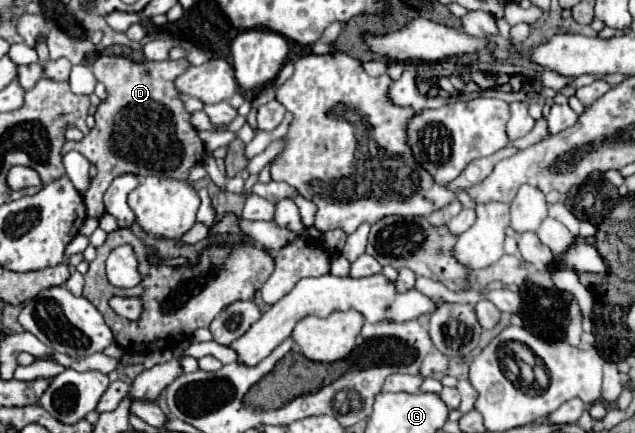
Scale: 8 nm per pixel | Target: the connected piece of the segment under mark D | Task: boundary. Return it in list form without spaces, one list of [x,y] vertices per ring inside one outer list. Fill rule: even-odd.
[[[105,55],[93,63],[93,73],[95,73],[97,81],[101,81],[107,87],[109,97],[105,103],[101,103],[97,107],[95,129],[91,129],[91,133],[85,135],[83,141],[79,141],[79,143],[69,141],[65,145],[65,149],[61,151],[62,155],[70,150],[79,151],[99,171],[91,183],[91,189],[85,195],[85,207],[87,207],[89,217],[99,219],[105,213],[103,211],[103,193],[109,187],[109,183],[119,175],[133,173],[133,175],[143,175],[143,177],[145,175],[161,175],[161,177],[169,177],[169,179],[187,179],[189,169],[203,161],[205,147],[203,147],[201,139],[197,137],[195,127],[189,123],[189,113],[183,109],[183,103],[177,97],[177,89],[173,87],[175,77],[181,75],[187,67],[189,67],[187,59],[133,63],[125,57],[105,57]]]

